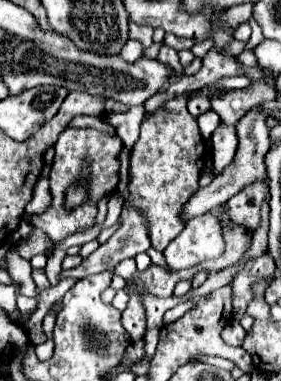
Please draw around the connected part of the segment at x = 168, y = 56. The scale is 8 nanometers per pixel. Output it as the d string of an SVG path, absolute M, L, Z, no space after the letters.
M161 47L161 51L159 51L159 55L157 55L157 59L161 61L165 61L165 63L169 63L175 71L177 71L177 77L181 77L183 75L183 65L181 65L181 61L179 61L179 53L173 49L173 47Z

